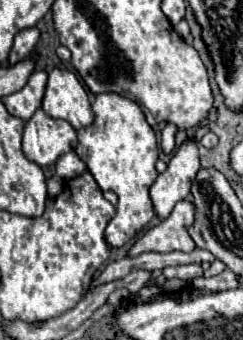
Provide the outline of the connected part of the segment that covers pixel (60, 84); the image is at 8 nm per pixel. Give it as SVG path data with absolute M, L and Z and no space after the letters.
M52 69L48 73L42 109L54 119L68 121L74 129L82 129L94 119L86 89L76 75L66 69Z

